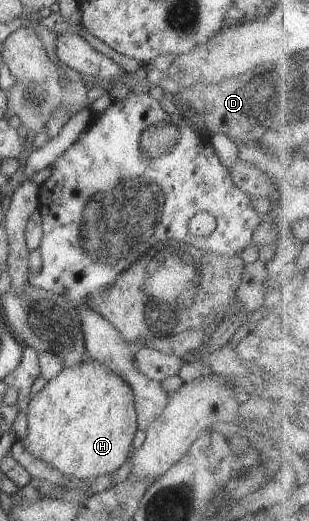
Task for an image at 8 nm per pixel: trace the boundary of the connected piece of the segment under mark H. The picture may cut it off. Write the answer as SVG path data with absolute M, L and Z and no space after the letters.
M90 358L75 366L64 367L40 392L33 394L25 415L29 421L28 431L19 439L32 456L48 462L66 477L91 481L99 475L112 474L126 461L131 455L132 441L139 429L135 397L130 384L120 374Z

